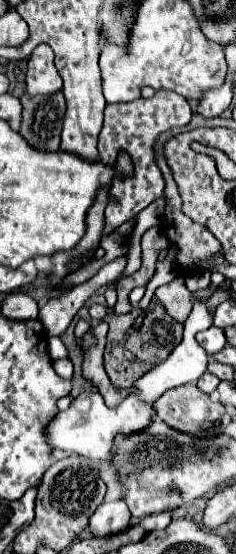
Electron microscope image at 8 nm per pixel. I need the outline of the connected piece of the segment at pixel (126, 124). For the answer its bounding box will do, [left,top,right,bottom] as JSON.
[98,90,192,234]

